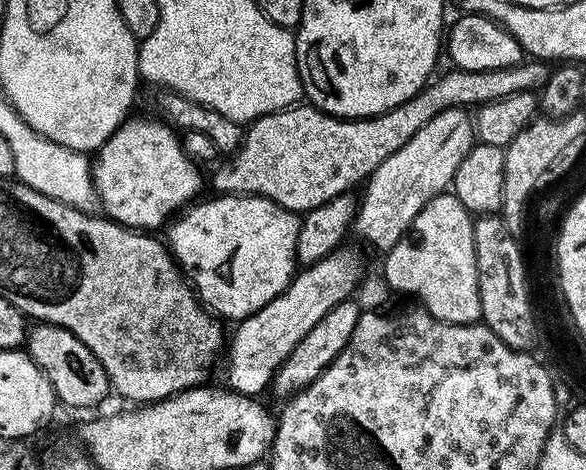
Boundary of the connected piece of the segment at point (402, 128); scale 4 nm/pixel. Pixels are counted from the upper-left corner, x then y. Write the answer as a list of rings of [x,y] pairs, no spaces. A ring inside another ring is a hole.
[[[523,62],[511,68],[487,72],[449,71],[439,80],[431,79],[422,91],[417,92],[408,102],[404,102],[401,108],[393,108],[378,116],[348,120],[340,116],[330,116],[319,108],[302,102],[295,107],[260,117],[245,129],[237,153],[223,159],[226,161],[215,170],[213,191],[218,194],[242,193],[263,196],[290,212],[311,212],[313,208],[324,206],[324,202],[332,198],[347,195],[354,190],[350,188],[356,187],[358,183],[359,187],[376,170],[376,166],[380,166],[380,162],[392,158],[392,154],[396,154],[396,150],[400,150],[400,146],[404,146],[404,142],[408,142],[408,138],[412,138],[412,134],[416,134],[420,126],[432,122],[436,114],[449,108],[470,106],[466,104],[481,106],[493,100],[508,98],[517,92],[534,92],[541,89],[548,75],[547,65],[542,62]]]

